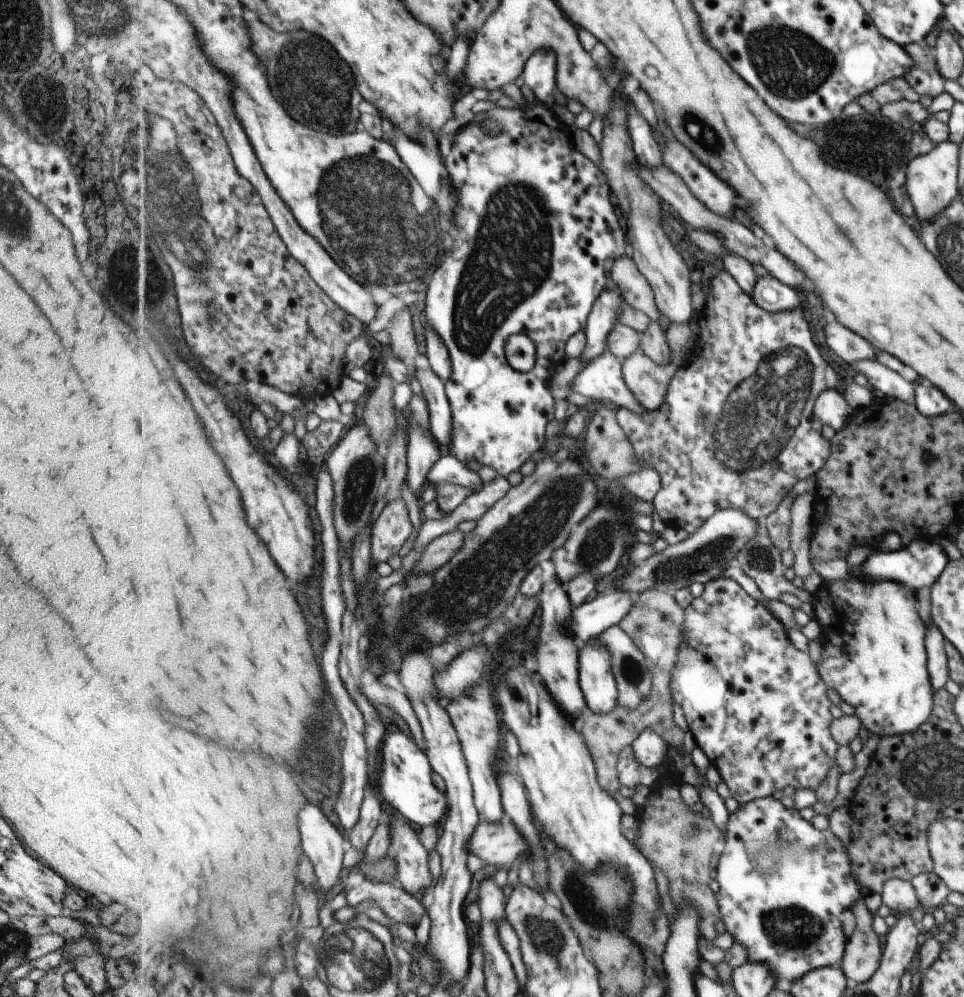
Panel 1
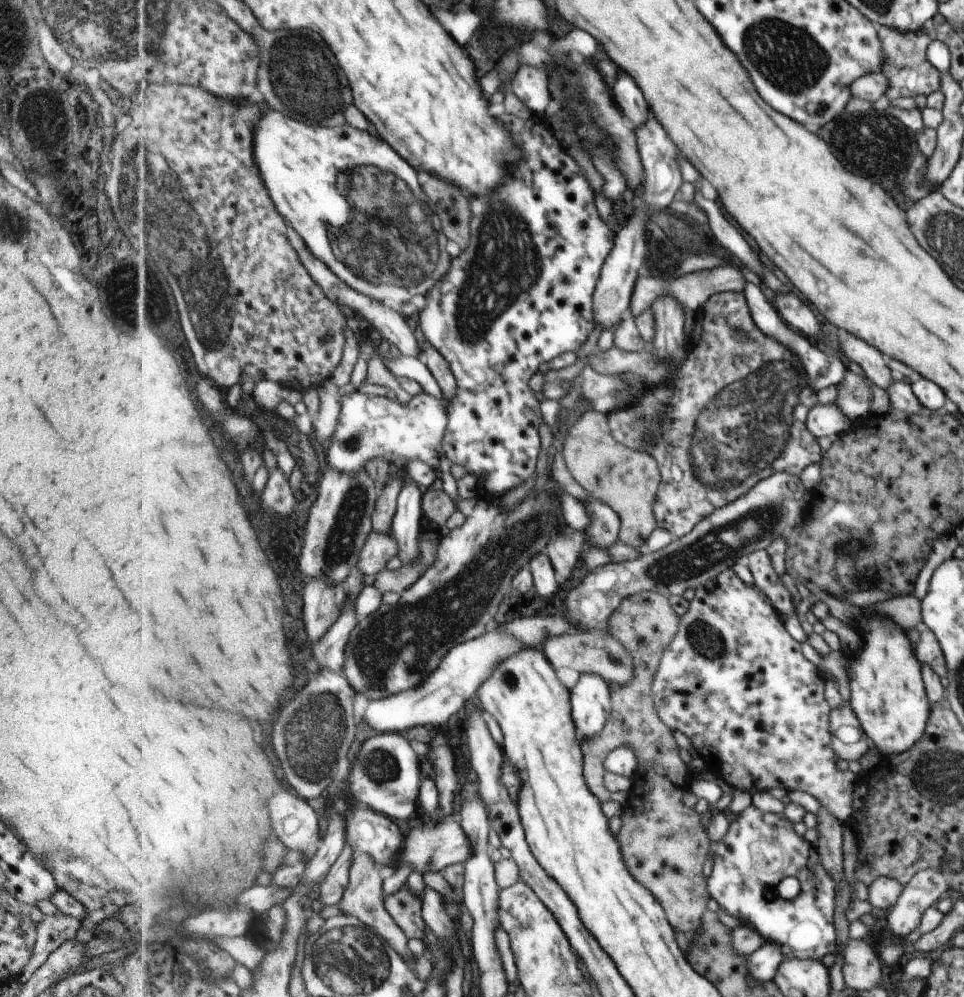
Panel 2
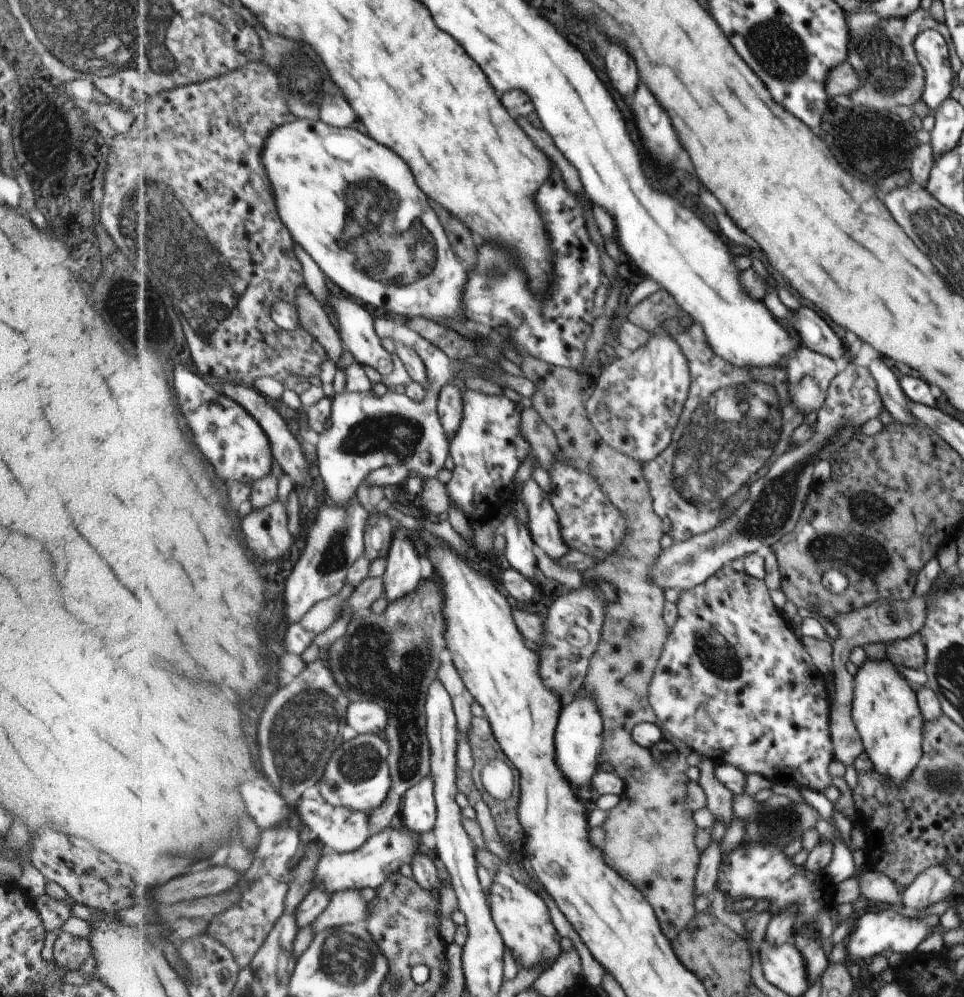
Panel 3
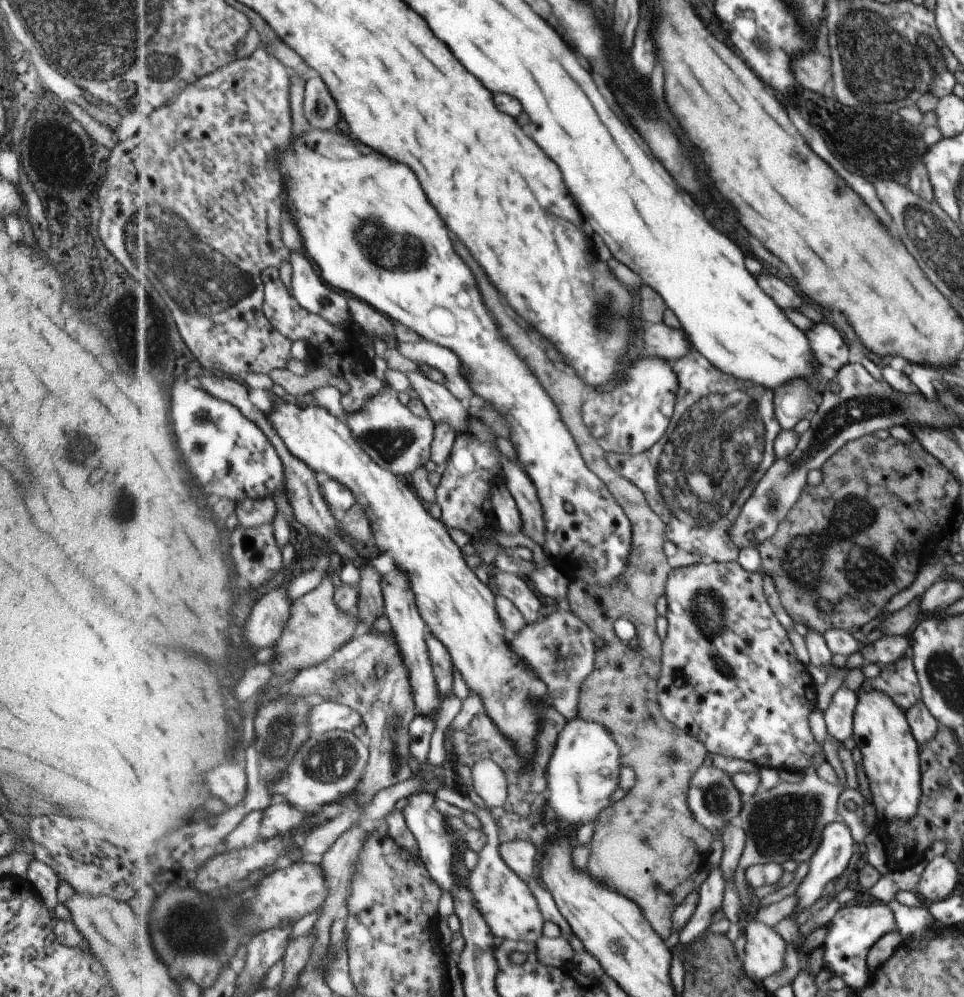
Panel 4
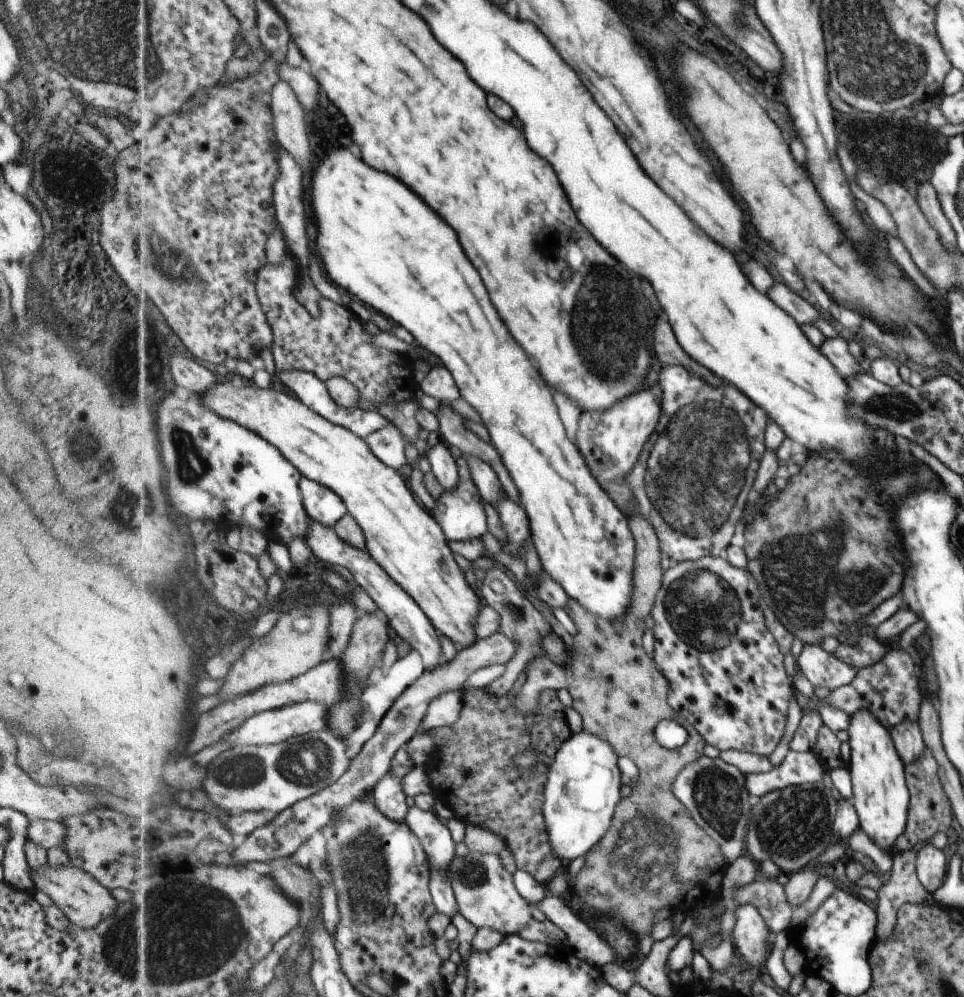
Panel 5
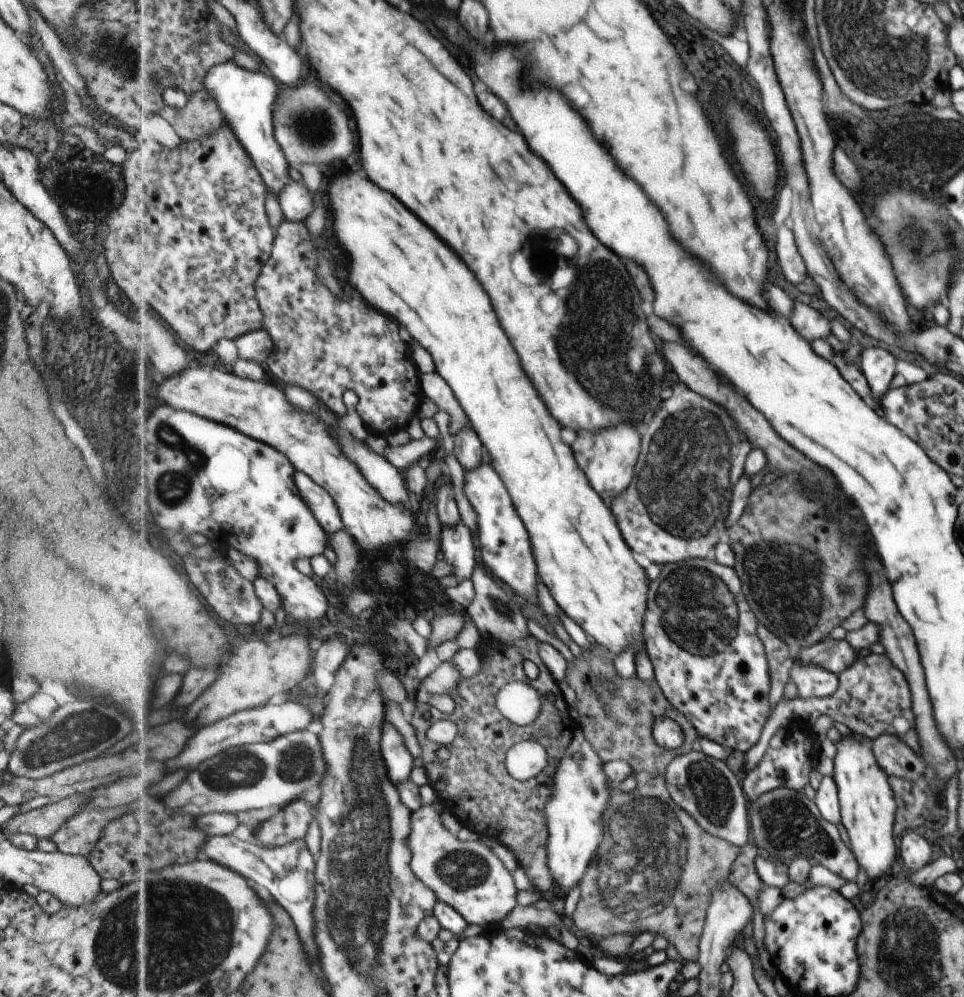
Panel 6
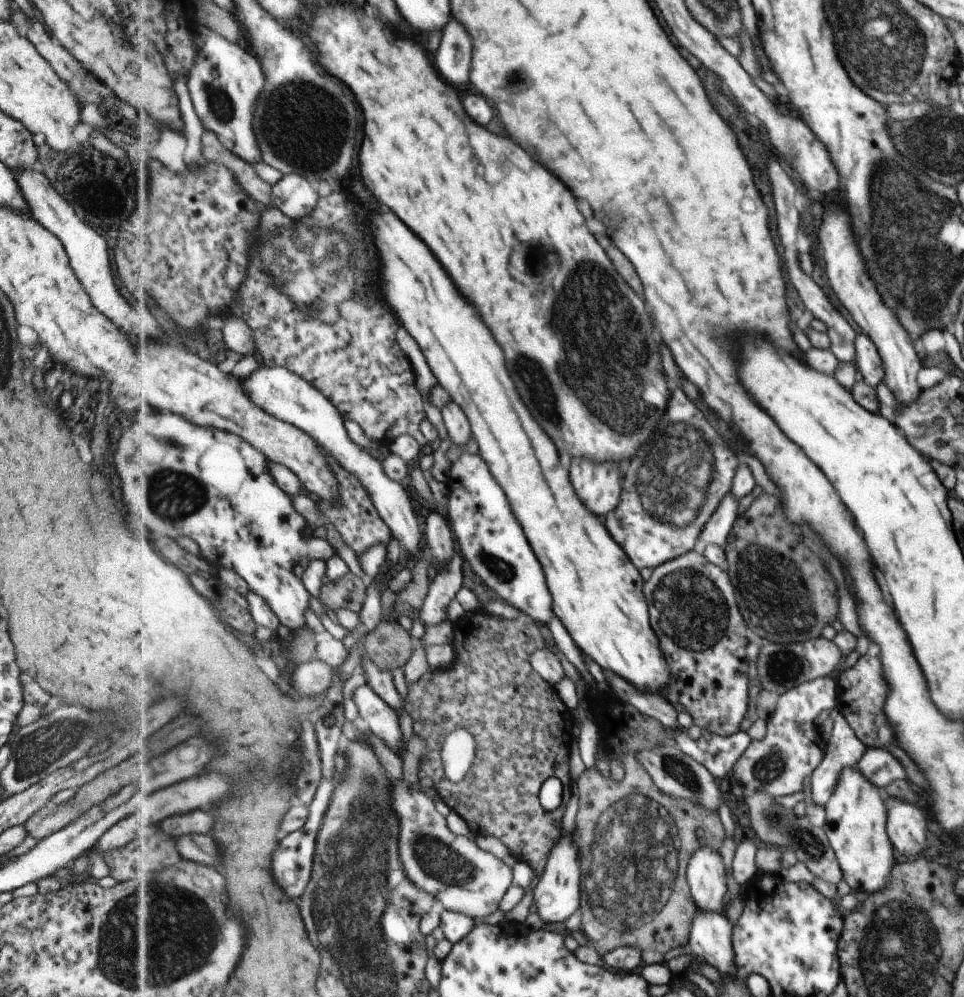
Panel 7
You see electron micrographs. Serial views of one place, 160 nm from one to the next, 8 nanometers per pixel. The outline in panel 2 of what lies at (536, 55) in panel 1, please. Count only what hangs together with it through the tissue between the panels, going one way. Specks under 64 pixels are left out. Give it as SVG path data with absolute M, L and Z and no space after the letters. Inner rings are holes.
M521 65L519 68L521 70L517 78L513 80L515 94L527 104L533 114L543 112L549 106L552 98L547 74L531 65Z

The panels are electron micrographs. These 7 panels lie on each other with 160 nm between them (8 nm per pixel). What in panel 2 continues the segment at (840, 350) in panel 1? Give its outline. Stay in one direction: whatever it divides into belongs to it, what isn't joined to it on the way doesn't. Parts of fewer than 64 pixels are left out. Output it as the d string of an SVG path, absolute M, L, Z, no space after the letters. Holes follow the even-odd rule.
M847 336L845 340L838 342L838 347L849 361L859 365L875 390L882 392L895 379L893 373L883 364L883 356L855 336Z

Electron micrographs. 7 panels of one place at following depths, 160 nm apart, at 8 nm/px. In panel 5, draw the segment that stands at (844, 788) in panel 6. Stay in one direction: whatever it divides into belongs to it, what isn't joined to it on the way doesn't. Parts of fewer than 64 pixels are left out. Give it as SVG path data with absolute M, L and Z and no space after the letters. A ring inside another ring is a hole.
M859 709L849 716L847 727L848 744L850 748L850 774L853 794L853 808L858 816L858 826L870 838L870 841L879 846L881 850L888 852L893 840L903 834L907 825L908 806L911 804L906 767L900 755L897 754L893 744L891 731L885 727L870 710Z

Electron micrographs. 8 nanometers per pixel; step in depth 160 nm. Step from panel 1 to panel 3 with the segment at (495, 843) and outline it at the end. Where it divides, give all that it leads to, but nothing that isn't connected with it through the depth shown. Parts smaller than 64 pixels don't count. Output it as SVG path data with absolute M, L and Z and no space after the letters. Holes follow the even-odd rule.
M402 823L397 828L388 828L382 832L374 833L356 851L350 853L338 853L333 850L324 852L316 870L314 888L319 885L322 890L325 889L331 896L345 889L378 888L395 873L398 873L403 864L411 866L418 853L431 856L433 860L435 857L439 858L438 852L434 852L431 847L423 842L422 834L412 831L405 823Z

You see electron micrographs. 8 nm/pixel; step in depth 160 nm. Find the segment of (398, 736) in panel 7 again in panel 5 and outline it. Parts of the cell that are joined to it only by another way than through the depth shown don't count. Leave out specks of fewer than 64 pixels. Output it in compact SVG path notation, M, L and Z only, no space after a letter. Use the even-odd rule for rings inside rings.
M392 770L376 784L372 798L387 818L400 823L406 822L410 809L407 806L407 795L402 785L402 779L393 775Z

